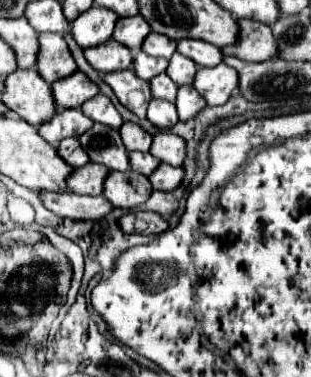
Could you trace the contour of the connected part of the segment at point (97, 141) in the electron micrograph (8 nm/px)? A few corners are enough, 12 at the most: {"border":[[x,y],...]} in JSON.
{"border":[[95,123],[79,141],[93,163],[129,171],[117,129]]}

